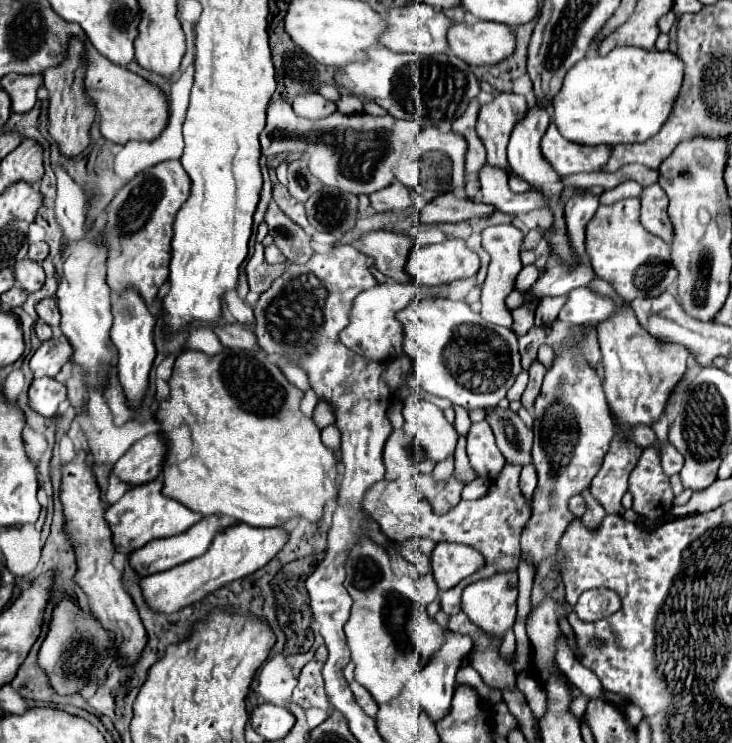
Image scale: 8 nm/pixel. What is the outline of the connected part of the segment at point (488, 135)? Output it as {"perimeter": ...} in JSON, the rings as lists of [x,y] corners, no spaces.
{"perimeter":[[[499,93],[489,105],[481,107],[477,133],[485,143],[487,163],[491,167],[507,169],[507,141],[517,121],[527,115],[527,109],[525,97],[515,93]]]}

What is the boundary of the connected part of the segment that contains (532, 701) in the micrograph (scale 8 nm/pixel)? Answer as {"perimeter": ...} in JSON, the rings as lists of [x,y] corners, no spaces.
{"perimeter":[[[523,671],[523,673],[517,675],[517,687],[525,693],[527,703],[531,705],[531,711],[535,715],[535,721],[539,723],[539,719],[547,711],[547,697],[545,697],[545,691],[543,691],[541,683],[535,677],[531,677],[529,673]]]}

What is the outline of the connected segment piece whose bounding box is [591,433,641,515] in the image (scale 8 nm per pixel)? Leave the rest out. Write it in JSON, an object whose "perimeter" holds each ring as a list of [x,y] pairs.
{"perimeter":[[[619,433],[613,435],[603,465],[591,483],[593,497],[607,513],[623,515],[625,509],[621,505],[621,497],[628,490],[629,473],[633,471],[639,457],[641,449],[635,443],[623,441]]]}

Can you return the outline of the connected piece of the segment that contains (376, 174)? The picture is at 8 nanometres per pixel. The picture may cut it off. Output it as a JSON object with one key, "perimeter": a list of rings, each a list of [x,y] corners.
{"perimeter":[[[271,101],[267,107],[267,125],[259,137],[261,141],[261,153],[263,155],[275,155],[275,153],[295,153],[295,155],[307,155],[309,159],[309,169],[315,173],[315,177],[327,185],[327,187],[337,187],[347,193],[355,195],[369,195],[375,193],[395,181],[391,167],[395,165],[399,151],[403,151],[405,141],[413,139],[421,131],[421,125],[415,121],[401,121],[391,115],[383,117],[373,117],[367,113],[355,113],[355,115],[343,115],[339,111],[323,117],[323,119],[303,119],[297,117],[287,101]]]}

